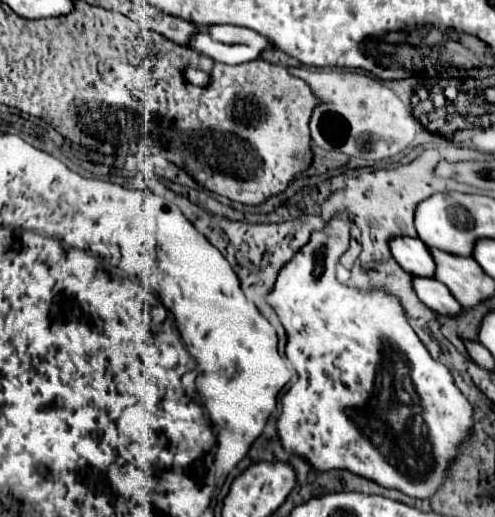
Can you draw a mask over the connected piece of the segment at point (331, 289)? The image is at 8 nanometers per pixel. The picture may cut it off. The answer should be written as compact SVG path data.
M346 213L338 215L326 229L332 229L332 233L314 233L310 243L280 269L266 297L286 329L286 357L298 373L298 381L282 397L282 413L276 421L278 439L286 451L306 459L316 471L346 469L386 489L396 489L420 501L428 499L446 481L460 443L472 431L474 407L454 385L450 369L430 357L408 325L396 295L384 289L348 289L336 281L336 263L344 253L344 237L350 229Z

